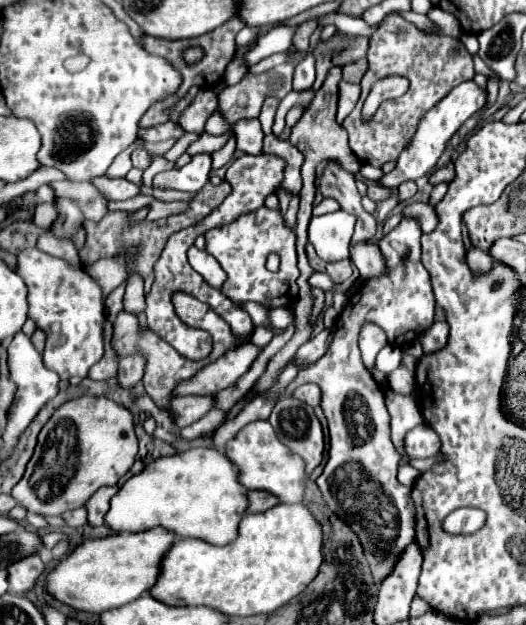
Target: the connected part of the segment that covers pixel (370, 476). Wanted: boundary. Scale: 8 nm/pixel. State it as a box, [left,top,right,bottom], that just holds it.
[283,217,435,583]

